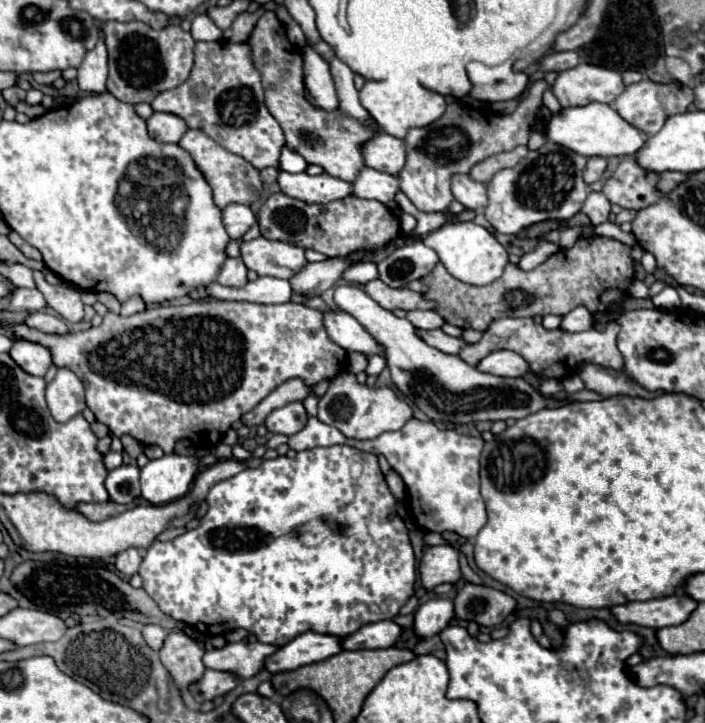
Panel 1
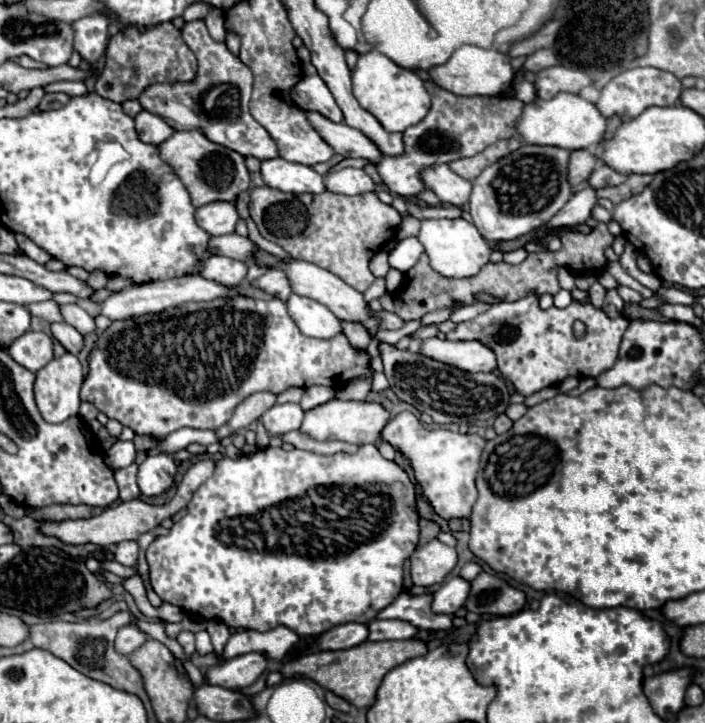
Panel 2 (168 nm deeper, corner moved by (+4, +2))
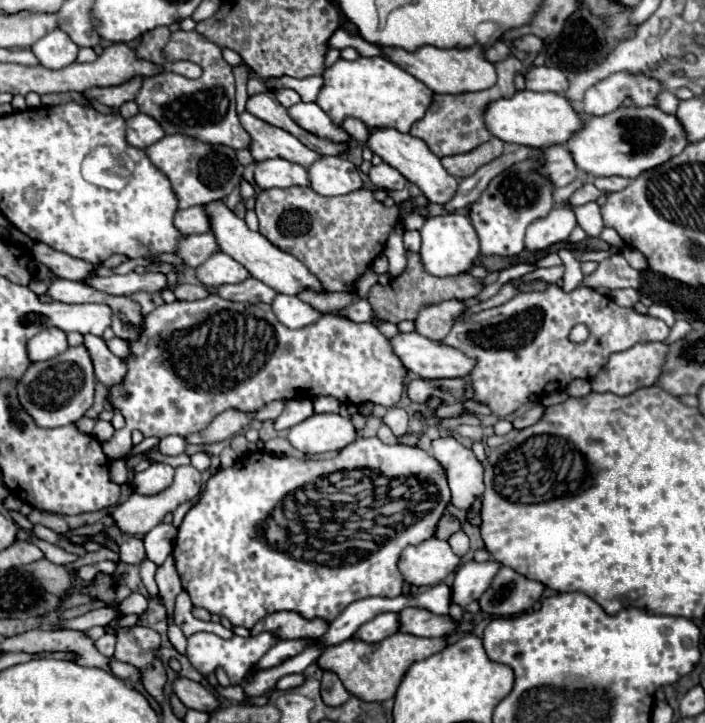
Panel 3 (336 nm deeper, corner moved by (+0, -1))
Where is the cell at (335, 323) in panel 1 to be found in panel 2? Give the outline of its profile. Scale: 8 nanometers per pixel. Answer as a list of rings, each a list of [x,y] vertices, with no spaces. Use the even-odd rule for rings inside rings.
[[[292,294],[286,304],[290,308],[290,316],[294,316],[294,322],[306,336],[330,340],[342,334],[342,320],[338,320],[338,316],[334,316],[334,312],[324,304],[296,294]]]

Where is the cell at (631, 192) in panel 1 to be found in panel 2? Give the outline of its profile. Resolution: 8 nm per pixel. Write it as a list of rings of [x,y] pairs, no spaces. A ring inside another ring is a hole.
[[[598,164],[596,166],[596,170],[590,174],[590,178],[588,178],[588,184],[592,186],[592,188],[596,188],[596,190],[600,190],[600,188],[606,188],[606,186],[620,186],[622,182],[626,182],[626,174],[620,174],[620,172],[616,172],[616,170],[612,170],[610,166],[606,166],[606,164]]]

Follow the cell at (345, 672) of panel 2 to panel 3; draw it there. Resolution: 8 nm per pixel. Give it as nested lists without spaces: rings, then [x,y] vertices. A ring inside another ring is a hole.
[[[408,633],[392,635],[392,637],[384,639],[382,643],[366,643],[362,639],[350,637],[338,645],[330,645],[320,655],[318,665],[322,669],[334,671],[352,695],[362,695],[362,699],[370,699],[370,701],[384,701],[384,699],[392,699],[396,695],[396,689],[412,663],[422,661],[422,659],[442,651],[444,647],[446,647],[444,637],[432,639],[432,637],[416,637],[416,635],[408,635]]]

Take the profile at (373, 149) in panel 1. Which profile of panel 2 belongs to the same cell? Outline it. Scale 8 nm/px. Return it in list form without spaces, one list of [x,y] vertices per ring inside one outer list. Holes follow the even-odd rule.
[[[306,112],[306,116],[310,116],[310,124],[322,132],[322,138],[336,150],[336,154],[348,158],[364,158],[370,164],[378,164],[384,158],[380,148],[360,130],[354,130],[342,122],[336,124],[332,120],[326,120],[318,112]]]

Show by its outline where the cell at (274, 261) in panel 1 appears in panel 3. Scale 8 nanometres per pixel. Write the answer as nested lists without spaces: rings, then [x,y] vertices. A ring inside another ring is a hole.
[[[212,233],[202,235],[182,235],[176,247],[176,255],[184,261],[188,267],[198,267],[204,263],[214,251],[218,251],[218,243]]]

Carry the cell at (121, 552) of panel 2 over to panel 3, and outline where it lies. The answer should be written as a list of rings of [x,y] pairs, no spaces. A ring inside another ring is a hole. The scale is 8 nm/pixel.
[[[128,537],[120,545],[120,561],[124,563],[142,563],[146,559],[144,541],[140,537]]]

